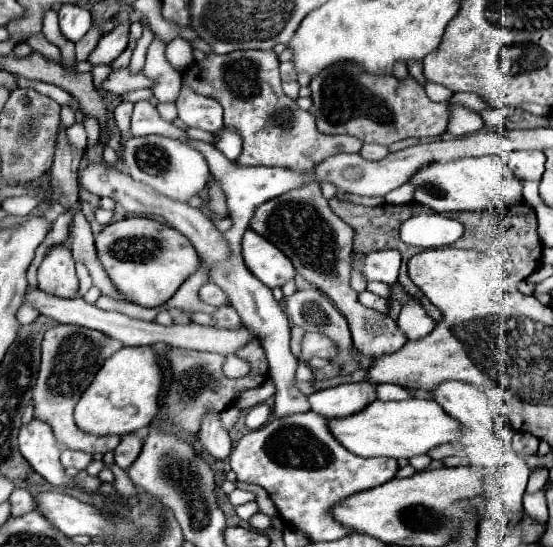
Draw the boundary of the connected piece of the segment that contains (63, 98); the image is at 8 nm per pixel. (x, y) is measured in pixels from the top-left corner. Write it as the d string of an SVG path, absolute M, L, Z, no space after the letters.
M16 75L19 88L32 88L37 92L54 99L60 106L70 105L76 111L76 122L83 123L85 116L78 110L77 101L66 91L58 86L41 81L28 80Z

